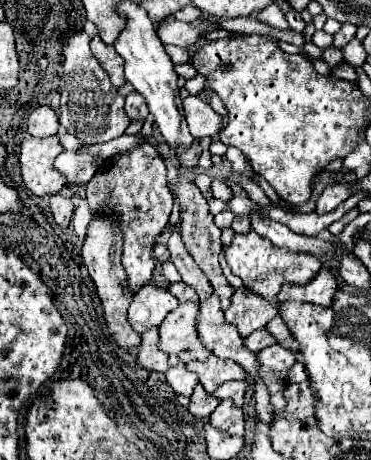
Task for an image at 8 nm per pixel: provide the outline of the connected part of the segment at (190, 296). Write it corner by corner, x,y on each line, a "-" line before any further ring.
175,282
175,284
169,284
169,286
167,286
167,290
169,290
171,294
175,294
181,302
187,302
187,300
195,302
195,300
199,300
199,298
197,298
197,294
195,294
195,290
193,290
191,286
187,286
185,282

